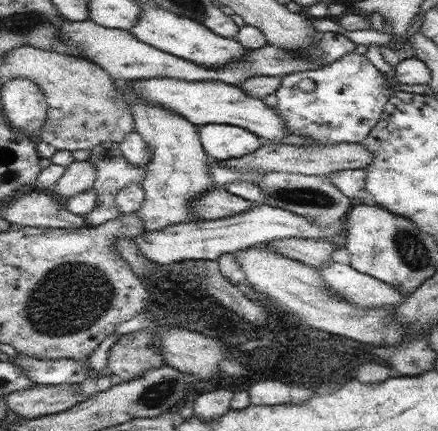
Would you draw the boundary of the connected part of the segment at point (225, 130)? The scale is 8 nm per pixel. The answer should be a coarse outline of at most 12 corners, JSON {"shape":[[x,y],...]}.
{"shape":[[206,124],[198,138],[208,158],[226,162],[254,154],[250,130]]}

